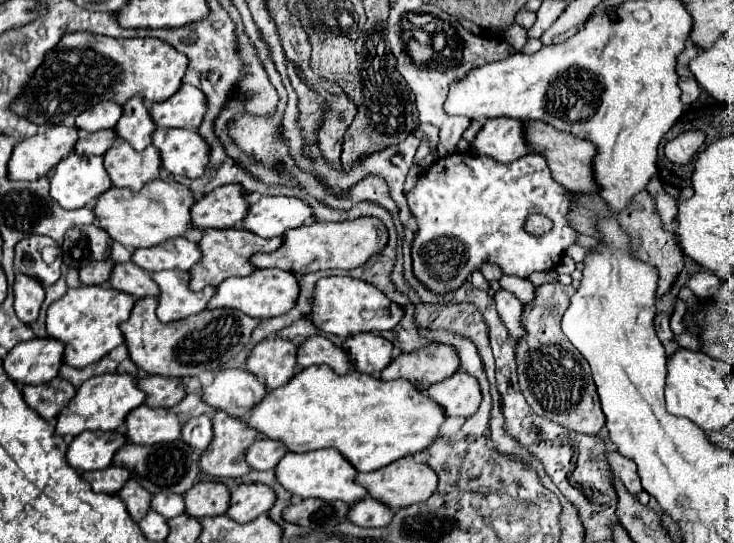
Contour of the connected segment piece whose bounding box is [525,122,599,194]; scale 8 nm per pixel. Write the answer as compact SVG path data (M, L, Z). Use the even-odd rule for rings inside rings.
M529 122L525 128L525 134L527 134L529 148L547 158L551 174L561 186L565 186L573 194L595 194L595 192L599 192L599 184L595 184L593 172L591 172L591 160L595 160L595 144L581 140L573 134L561 132L557 128L551 128L549 124L543 124L543 122Z

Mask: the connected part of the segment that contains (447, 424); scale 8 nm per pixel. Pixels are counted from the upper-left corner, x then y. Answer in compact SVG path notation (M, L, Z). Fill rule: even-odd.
M448 417L447 420L441 426L442 437L453 436L466 422L467 418L464 417Z

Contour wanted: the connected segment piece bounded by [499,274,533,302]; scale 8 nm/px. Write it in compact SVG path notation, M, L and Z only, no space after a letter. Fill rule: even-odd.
M501 276L501 280L499 280L499 284L505 288L505 290L509 290L509 292L513 292L521 302L527 302L531 296L533 296L533 284L529 282L529 280L523 280L523 278L517 278L517 276Z

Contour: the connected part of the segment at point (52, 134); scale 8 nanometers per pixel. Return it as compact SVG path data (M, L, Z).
M49 126L23 140L15 146L9 160L9 178L37 180L47 176L69 152L73 152L77 140L79 130L75 126Z

